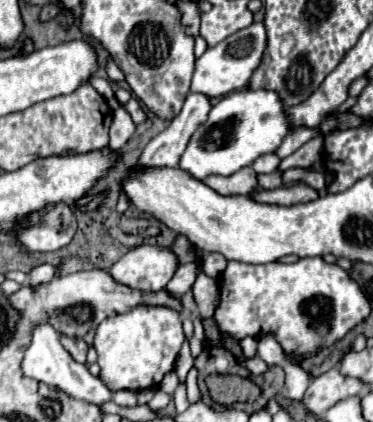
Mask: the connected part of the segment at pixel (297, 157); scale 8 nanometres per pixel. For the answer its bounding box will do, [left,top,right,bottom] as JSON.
[278,136,322,170]

